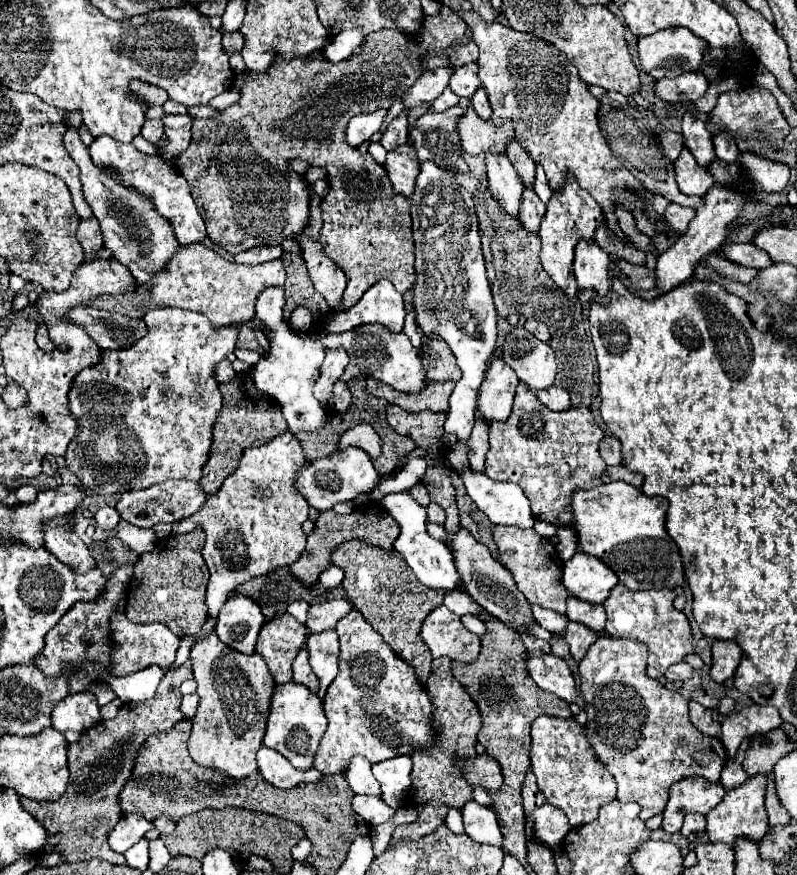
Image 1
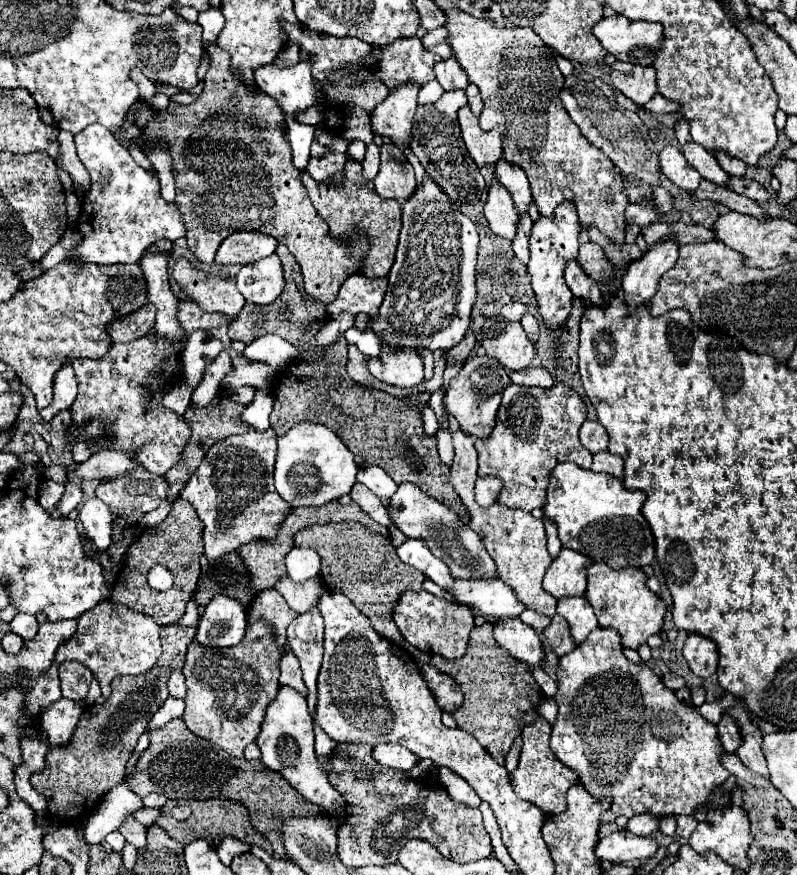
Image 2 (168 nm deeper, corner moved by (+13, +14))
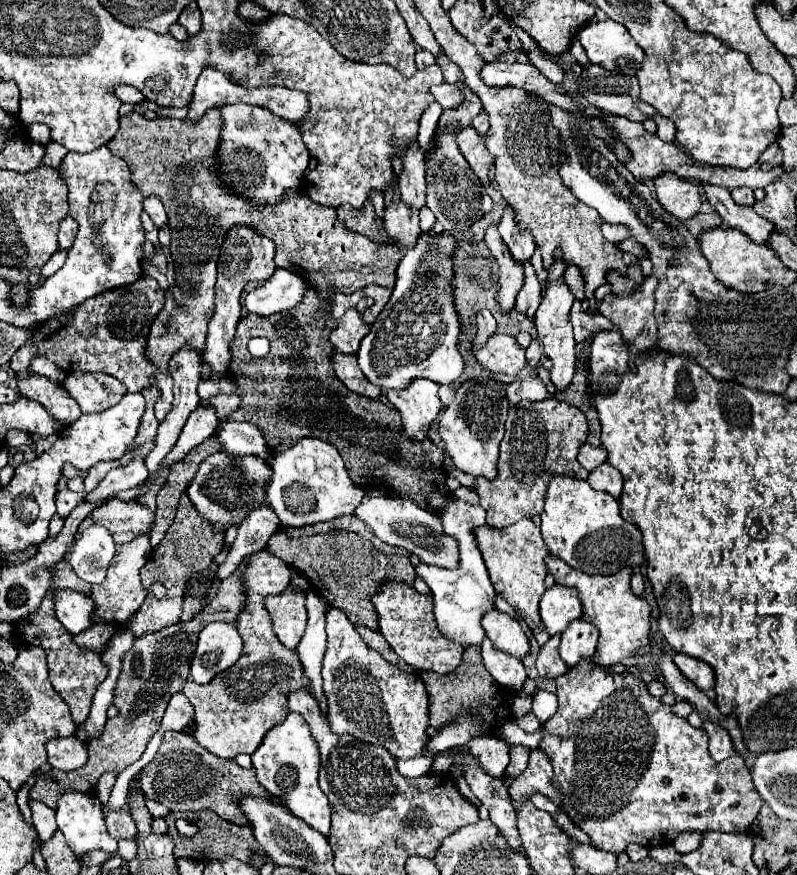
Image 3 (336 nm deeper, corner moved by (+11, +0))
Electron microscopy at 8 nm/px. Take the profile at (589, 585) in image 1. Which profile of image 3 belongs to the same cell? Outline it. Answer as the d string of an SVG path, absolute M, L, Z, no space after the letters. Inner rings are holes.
M554 584L540 600L540 616L550 634L560 634L572 620L580 618L582 602L578 590Z

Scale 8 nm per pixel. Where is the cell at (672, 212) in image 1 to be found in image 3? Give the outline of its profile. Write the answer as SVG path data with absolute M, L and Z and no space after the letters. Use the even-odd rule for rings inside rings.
M604 222L604 224L602 224L602 234L604 234L606 240L620 244L620 242L624 242L626 238L630 238L630 228L628 228L628 226L620 226L620 224L606 224L606 222Z

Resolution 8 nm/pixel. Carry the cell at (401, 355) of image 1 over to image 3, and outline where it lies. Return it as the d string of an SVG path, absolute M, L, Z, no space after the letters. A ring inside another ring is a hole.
M418 378L412 380L402 390L388 390L386 398L400 412L408 436L416 440L424 440L430 422L440 412L438 384Z

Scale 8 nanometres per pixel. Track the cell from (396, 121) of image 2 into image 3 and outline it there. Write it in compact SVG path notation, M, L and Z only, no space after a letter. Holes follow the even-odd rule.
M410 142L404 154L400 154L404 170L398 176L398 190L408 206L422 208L426 204L426 180L424 180L424 154L418 142Z

